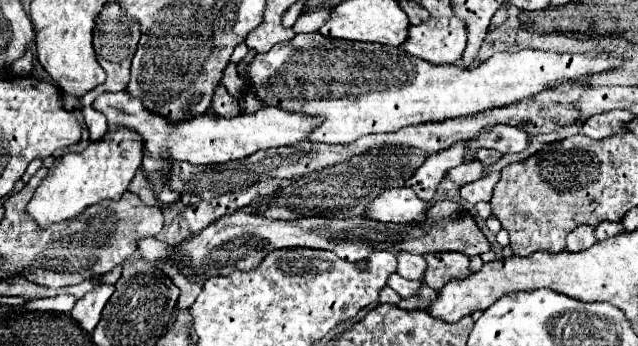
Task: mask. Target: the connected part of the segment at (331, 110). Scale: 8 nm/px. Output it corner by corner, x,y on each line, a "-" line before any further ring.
320,32
312,34
296,34
292,40
276,44
266,54
256,54
248,64
248,86
256,92
256,98
266,106
276,106
288,112
302,112
306,116
324,118
318,128
308,134
310,142
330,142
330,144
350,144
368,134
384,134
396,132
404,126
424,124
424,122
442,122
448,118
478,114
490,108
506,106
512,102
520,102
530,98
548,86
574,82
576,76
602,72
618,66
620,60
612,56
582,56
582,54
550,54
540,50
522,50
516,54
498,52
476,68
462,66
434,66
418,60
402,48
368,44
368,42
352,42
340,38
328,38

